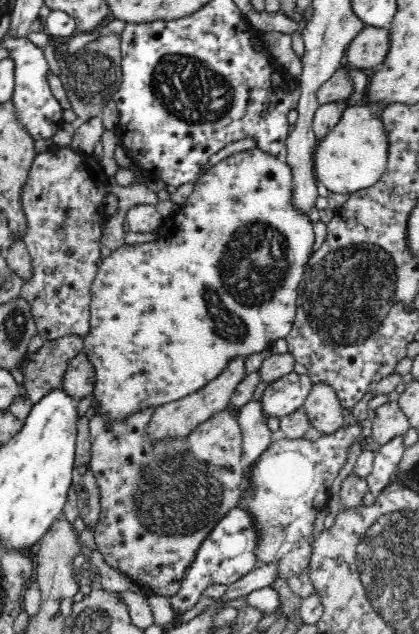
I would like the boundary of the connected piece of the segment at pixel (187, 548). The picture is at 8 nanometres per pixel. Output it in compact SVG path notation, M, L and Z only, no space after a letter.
M229 408L216 413L212 418L199 424L187 437L176 437L175 439L166 437L159 443L152 443L152 439L148 439L146 428L148 428L154 412L155 409L142 410L139 413L132 413L130 417L119 421L108 421L106 417L95 414L89 420L89 437L91 440L91 461L89 465L101 494L100 518L95 526L94 539L96 540L96 545L98 545L98 550L112 568L121 570L130 579L144 586L151 594L170 597L180 590L184 572L192 564L192 560L194 560L194 556L196 556L196 552L200 549L202 542L208 538L208 534L211 534L216 524L226 516L228 510L232 510L232 508L239 505L240 494L242 494L242 475L244 474L244 469L240 466L240 457L244 453L243 436L238 426L238 412L236 409Z

